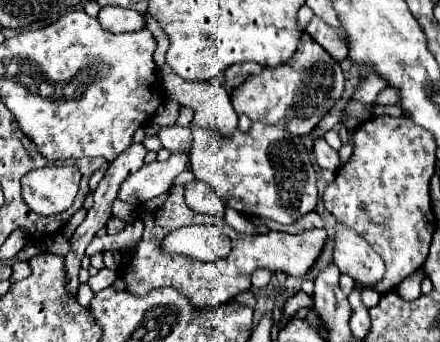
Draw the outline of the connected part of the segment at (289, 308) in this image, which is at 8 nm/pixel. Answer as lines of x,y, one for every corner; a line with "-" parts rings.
299,291
296,295
290,297
284,306
284,313
291,317
297,313
297,311
304,307
313,306
313,298
307,295
303,291

